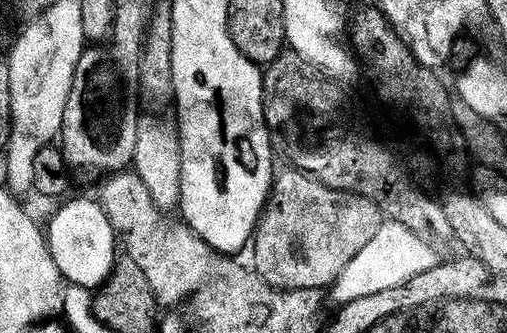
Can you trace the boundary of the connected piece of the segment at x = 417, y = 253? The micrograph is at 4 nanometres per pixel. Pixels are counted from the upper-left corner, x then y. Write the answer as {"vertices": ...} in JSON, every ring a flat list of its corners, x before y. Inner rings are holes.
{"vertices":[[383,219,373,238,366,242,362,249,343,267,334,284,330,288,330,296,343,306,358,298,368,297,382,290,393,289,402,285,418,274,432,269,438,262,435,250,424,240,415,229,405,226,400,220]]}

